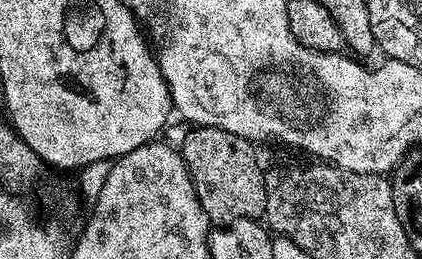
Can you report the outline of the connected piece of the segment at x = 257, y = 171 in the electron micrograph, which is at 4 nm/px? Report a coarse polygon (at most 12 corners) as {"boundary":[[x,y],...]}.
{"boundary":[[193,126],[178,150],[209,220],[259,220],[249,139]]}

